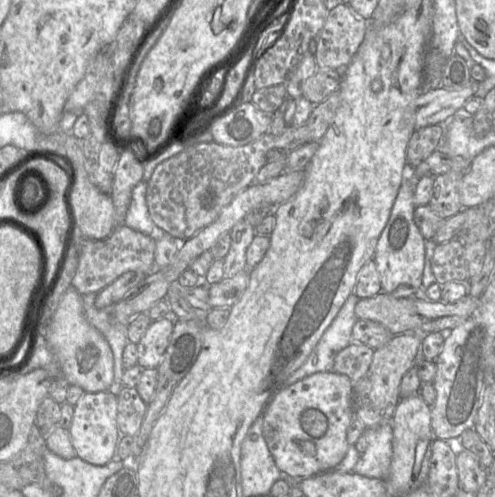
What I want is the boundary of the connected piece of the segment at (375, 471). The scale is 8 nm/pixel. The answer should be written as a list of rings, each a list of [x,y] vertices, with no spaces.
[[[390,422],[366,428],[367,448],[353,468],[353,472],[371,478],[385,479],[392,459],[393,430]]]

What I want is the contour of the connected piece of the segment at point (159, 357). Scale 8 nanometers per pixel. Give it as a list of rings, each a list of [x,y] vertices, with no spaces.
[[[160,319],[151,323],[146,333],[137,343],[138,365],[146,368],[157,368],[163,361],[169,345],[174,323]]]

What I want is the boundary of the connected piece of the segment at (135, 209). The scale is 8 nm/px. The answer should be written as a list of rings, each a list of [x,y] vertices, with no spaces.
[[[140,181],[135,185],[124,224],[157,240],[168,233],[153,222],[146,202],[146,192],[147,182]]]

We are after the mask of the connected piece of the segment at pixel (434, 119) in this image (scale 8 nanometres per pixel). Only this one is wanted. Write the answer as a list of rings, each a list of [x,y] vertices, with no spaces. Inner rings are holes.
[[[477,82],[462,89],[425,89],[414,101],[415,129],[447,123],[477,91]]]

